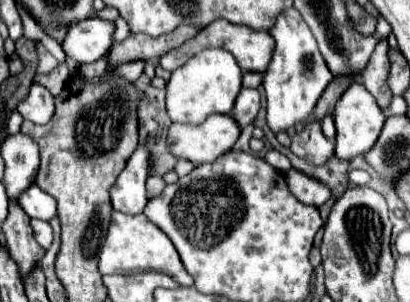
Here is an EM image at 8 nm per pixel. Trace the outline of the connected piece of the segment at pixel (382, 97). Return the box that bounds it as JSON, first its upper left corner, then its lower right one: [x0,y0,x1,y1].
[362,39,392,109]

